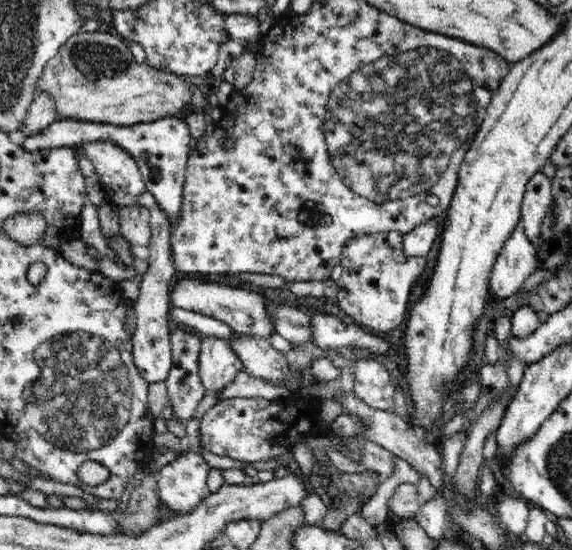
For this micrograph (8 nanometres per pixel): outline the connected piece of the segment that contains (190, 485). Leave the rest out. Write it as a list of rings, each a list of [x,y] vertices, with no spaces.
[[[192,418],[184,421],[187,427],[186,452],[179,454],[171,463],[165,465],[157,473],[157,484],[159,487],[159,498],[165,505],[169,505],[175,512],[189,513],[197,509],[199,505],[210,494],[207,486],[207,478],[210,466],[207,460],[201,456],[201,438],[199,438],[200,419]]]

